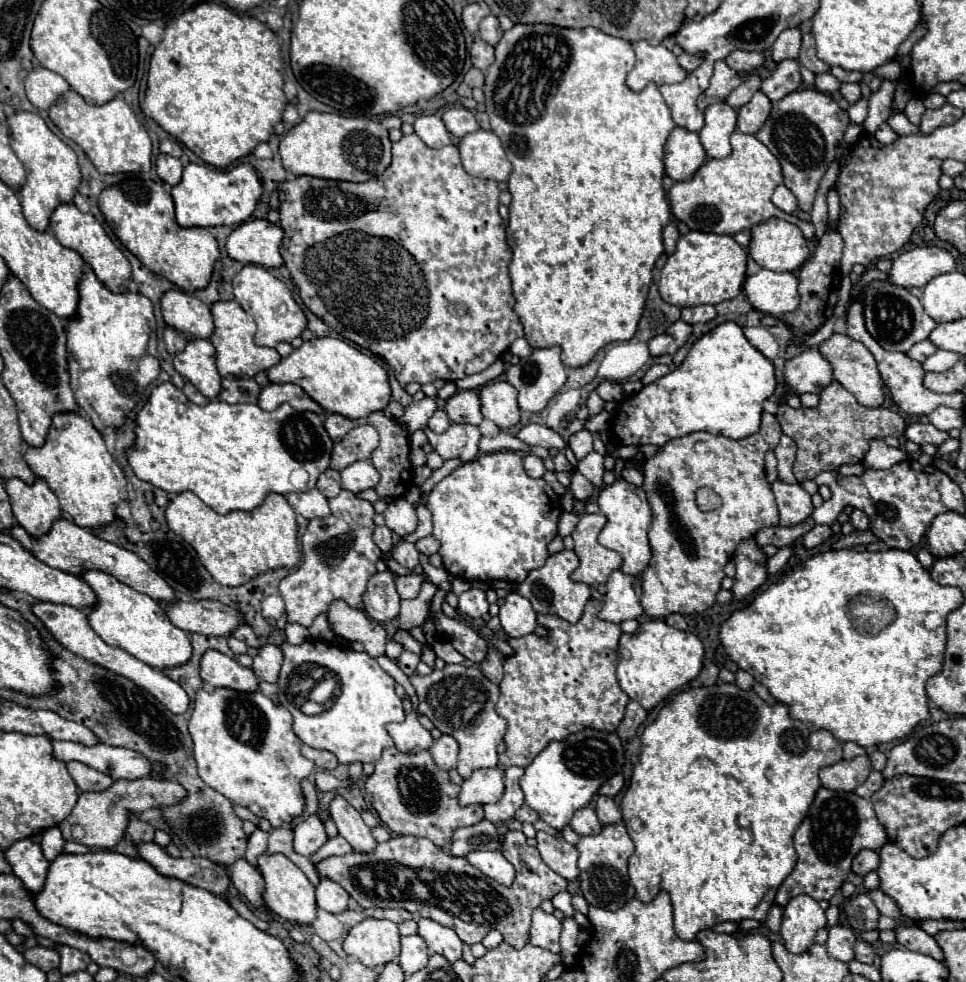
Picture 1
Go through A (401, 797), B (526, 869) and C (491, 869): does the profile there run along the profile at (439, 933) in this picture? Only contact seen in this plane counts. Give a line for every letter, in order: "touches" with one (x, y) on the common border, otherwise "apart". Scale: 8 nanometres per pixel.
A: apart
B: touches (443, 925)
C: apart

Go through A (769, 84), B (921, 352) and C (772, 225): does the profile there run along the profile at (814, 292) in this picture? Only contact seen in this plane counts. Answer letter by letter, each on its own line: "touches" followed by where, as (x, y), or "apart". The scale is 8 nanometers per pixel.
A: apart
B: apart
C: touches (805, 261)

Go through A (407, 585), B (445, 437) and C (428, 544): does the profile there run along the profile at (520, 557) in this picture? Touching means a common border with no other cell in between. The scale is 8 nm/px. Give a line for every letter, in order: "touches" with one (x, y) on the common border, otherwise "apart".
A: apart
B: touches (472, 459)
C: touches (438, 541)

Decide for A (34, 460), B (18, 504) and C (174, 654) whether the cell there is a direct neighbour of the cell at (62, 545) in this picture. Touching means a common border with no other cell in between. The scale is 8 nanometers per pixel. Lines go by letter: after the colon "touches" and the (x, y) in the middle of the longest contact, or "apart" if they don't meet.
A: touches (76, 523)
B: touches (39, 535)
C: touches (122, 583)

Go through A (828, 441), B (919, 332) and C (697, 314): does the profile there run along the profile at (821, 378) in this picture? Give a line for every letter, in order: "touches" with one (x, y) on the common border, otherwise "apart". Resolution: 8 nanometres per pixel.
A: touches (826, 386)
B: apart
C: apart

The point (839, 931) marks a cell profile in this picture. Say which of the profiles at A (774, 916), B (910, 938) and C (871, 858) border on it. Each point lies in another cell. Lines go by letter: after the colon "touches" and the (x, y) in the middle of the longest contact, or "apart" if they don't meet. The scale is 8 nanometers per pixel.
A: apart
B: apart
C: apart

